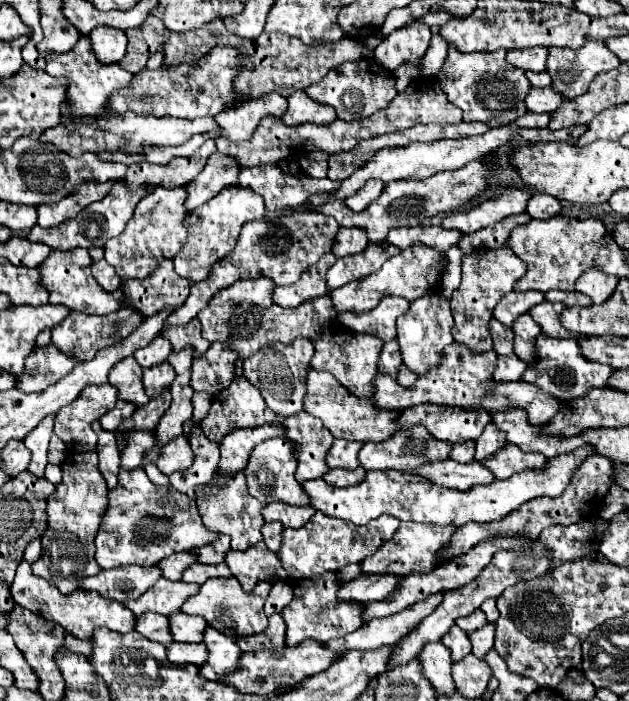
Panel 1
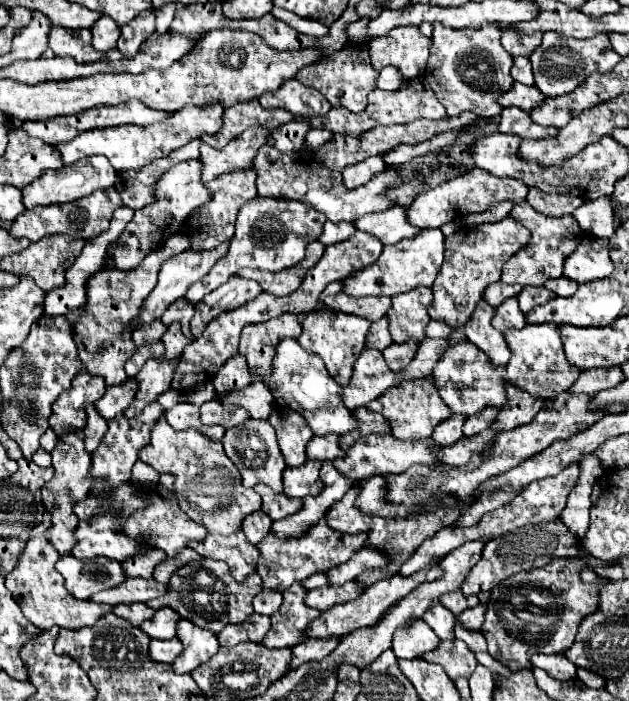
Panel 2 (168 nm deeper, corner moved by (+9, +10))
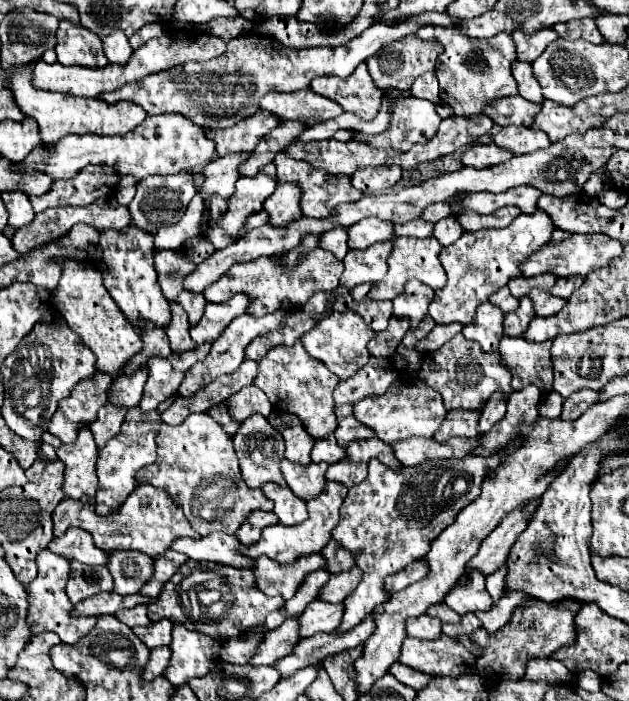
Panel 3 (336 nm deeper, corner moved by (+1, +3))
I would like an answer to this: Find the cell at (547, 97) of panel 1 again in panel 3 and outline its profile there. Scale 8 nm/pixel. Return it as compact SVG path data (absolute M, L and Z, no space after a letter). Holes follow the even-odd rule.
M512 95L496 99L484 109L484 113L500 125L532 125L538 109L542 109L538 103L526 101L520 95Z

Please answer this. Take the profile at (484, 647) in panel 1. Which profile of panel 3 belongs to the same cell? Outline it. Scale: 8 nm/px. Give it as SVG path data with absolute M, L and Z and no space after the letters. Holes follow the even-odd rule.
M506 591L504 597L492 605L490 611L486 613L476 613L478 619L482 621L482 627L488 633L498 631L500 627L504 627L512 615L512 611L516 609L516 605L520 605L528 595L526 593L518 593L518 591Z

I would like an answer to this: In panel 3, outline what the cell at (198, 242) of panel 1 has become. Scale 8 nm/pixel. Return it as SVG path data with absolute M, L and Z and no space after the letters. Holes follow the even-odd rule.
M274 165L262 167L254 177L240 177L236 181L236 191L228 199L228 211L220 215L218 225L230 235L238 239L246 227L250 215L262 209L264 199L268 199L276 189L276 169Z

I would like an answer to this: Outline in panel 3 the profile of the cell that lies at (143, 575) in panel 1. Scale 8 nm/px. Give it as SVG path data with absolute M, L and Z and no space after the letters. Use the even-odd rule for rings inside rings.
M70 561L70 579L66 585L66 595L76 605L86 597L94 597L100 591L114 591L114 579L110 571L100 565L82 565L80 561Z

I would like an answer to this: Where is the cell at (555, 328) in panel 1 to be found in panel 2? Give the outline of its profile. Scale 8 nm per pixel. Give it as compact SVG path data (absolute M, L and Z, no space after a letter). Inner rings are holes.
M524 286L522 292L518 294L518 302L520 302L520 308L524 310L524 314L528 314L532 308L552 300L556 294L546 290L544 286ZM548 298L548 300L546 300Z

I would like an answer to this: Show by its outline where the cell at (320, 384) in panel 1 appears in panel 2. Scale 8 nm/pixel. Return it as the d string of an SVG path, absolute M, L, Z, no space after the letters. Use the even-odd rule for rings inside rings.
M284 338L278 342L276 354L272 358L272 372L264 378L264 384L270 388L276 404L300 412L316 436L346 434L354 430L354 426L358 426L356 418L342 402L342 386L338 386L330 378L322 358L312 352L306 352L294 338Z

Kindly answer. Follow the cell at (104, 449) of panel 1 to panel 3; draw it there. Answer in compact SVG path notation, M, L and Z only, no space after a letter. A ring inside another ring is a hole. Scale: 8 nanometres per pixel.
M110 403L98 411L98 419L88 425L90 431L94 433L94 441L96 441L98 449L102 449L106 445L106 441L110 441L110 437L118 435L118 429L124 421L124 415L126 415L124 409L116 409Z

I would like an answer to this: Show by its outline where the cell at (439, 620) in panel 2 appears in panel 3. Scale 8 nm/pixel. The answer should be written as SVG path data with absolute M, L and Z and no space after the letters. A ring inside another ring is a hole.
M438 603L438 605L432 605L430 609L428 609L428 615L430 617L438 617L442 623L452 623L452 625L456 625L462 617L458 615L458 613L454 613L446 603Z

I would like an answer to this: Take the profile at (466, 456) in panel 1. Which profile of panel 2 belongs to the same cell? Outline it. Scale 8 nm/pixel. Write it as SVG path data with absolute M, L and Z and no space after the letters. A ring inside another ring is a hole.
M452 414L450 418L446 418L444 422L440 422L436 428L434 428L434 442L440 444L440 446L450 446L454 442L458 442L458 438L462 438L462 424L466 422L466 416L464 414Z

